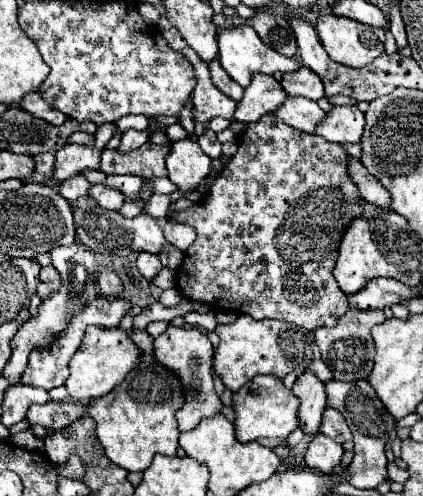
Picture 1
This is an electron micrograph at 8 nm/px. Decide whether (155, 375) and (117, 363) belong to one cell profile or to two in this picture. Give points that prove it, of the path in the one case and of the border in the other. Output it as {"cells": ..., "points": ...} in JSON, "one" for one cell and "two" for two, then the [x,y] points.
{"cells":"two","points":[[89,403],[105,396],[118,384],[121,384],[126,379],[128,372],[135,368],[141,359]]}

